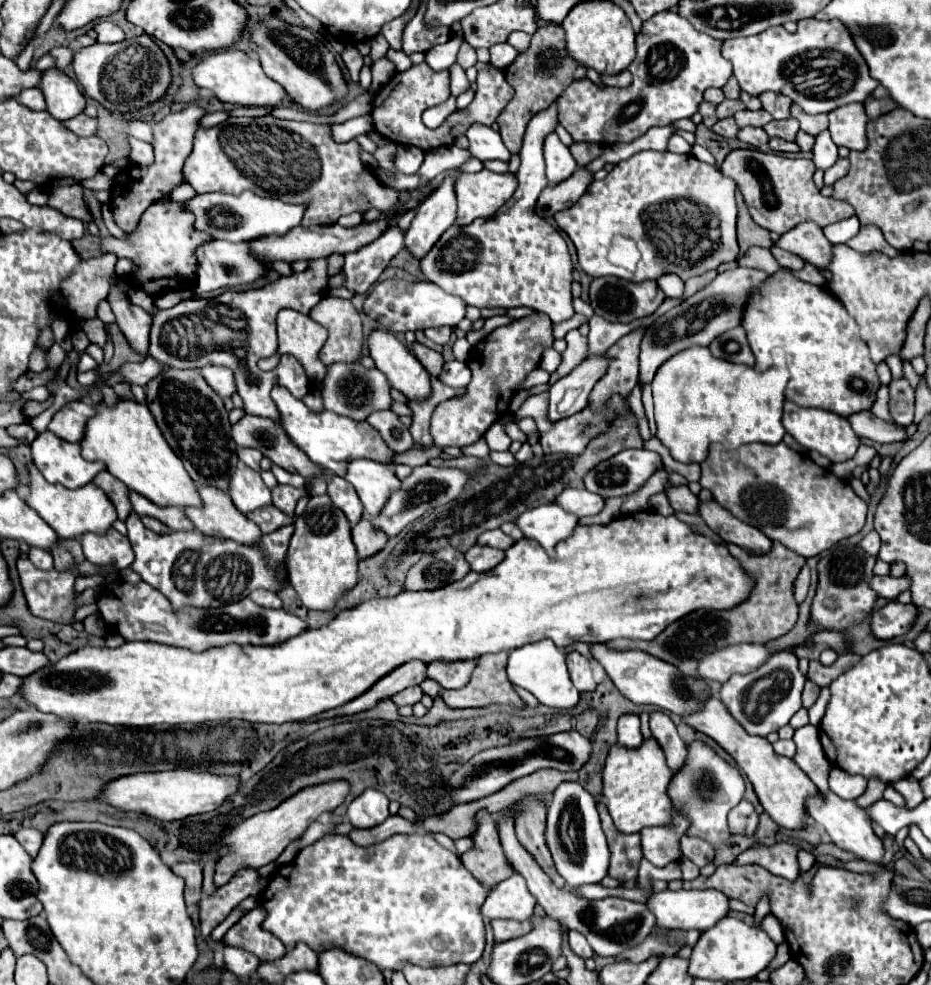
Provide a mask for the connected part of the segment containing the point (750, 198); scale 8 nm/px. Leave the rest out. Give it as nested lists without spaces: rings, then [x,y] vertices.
[[[738,148],[724,158],[720,172],[736,182],[752,220],[776,234],[784,234],[806,220],[812,220],[820,228],[824,228],[854,214],[852,206],[848,206],[846,202],[838,202],[836,198],[820,194],[820,190],[812,182],[814,162],[810,158],[786,158],[774,152]]]

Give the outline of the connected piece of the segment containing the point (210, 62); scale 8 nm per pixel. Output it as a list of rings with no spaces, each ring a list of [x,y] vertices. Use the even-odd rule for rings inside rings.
[[[228,48],[222,52],[214,52],[208,58],[200,60],[194,68],[194,82],[200,88],[212,90],[222,102],[238,104],[238,106],[280,106],[286,100],[286,90],[268,78],[260,66],[260,62],[236,48]]]

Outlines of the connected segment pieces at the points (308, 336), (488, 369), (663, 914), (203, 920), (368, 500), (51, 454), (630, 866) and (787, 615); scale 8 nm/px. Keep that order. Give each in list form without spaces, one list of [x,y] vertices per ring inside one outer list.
[[[282,308],[276,318],[278,324],[278,354],[260,360],[262,370],[272,370],[282,354],[294,356],[306,370],[308,378],[320,382],[326,374],[326,366],[320,362],[318,352],[326,342],[326,330],[292,308]]]
[[[540,312],[500,326],[494,332],[490,332],[480,344],[476,344],[466,360],[468,368],[472,370],[472,380],[466,386],[466,392],[438,404],[432,414],[430,432],[436,446],[462,448],[478,442],[486,434],[486,430],[500,420],[498,416],[508,412],[512,396],[526,380],[526,376],[534,368],[538,368],[544,350],[552,348],[552,344],[552,320]]]
[[[660,890],[660,892],[652,892],[648,902],[646,902],[648,910],[652,910],[652,914],[656,916],[656,926],[662,928],[680,928],[680,930],[708,930],[712,928],[720,918],[726,916],[728,912],[728,898],[726,894],[718,892],[718,890]]]
[[[240,868],[228,884],[224,884],[216,896],[204,898],[200,902],[200,936],[208,938],[210,932],[234,910],[244,898],[260,895],[264,890],[259,882],[259,874],[251,868]]]
[[[352,460],[344,478],[356,488],[364,504],[364,512],[370,518],[380,514],[380,508],[384,508],[384,502],[392,490],[400,490],[400,480],[394,470],[374,460]]]
[[[50,430],[36,436],[30,444],[32,462],[40,474],[52,482],[66,488],[80,488],[104,470],[102,462],[88,462],[80,454],[80,444],[64,442],[56,438]]]
[[[598,802],[598,812],[600,812],[604,834],[610,844],[608,876],[616,878],[620,882],[636,880],[636,868],[642,858],[640,836],[638,834],[620,834],[616,830],[616,826],[612,824],[612,818],[610,818],[604,802]]]
[[[676,512],[676,518],[686,522],[694,532],[700,532],[702,536],[708,536],[710,540],[724,544],[730,550],[730,554],[740,562],[742,570],[746,574],[750,574],[754,580],[750,596],[744,602],[740,602],[738,606],[734,606],[732,610],[696,610],[696,612],[680,618],[680,622],[672,622],[670,626],[666,626],[666,630],[660,632],[654,640],[644,642],[644,640],[620,638],[620,640],[608,642],[608,646],[620,646],[620,650],[624,650],[624,648],[644,650],[664,662],[680,666],[684,660],[700,660],[700,658],[704,658],[704,654],[710,654],[712,650],[720,650],[724,646],[732,646],[732,644],[740,644],[740,642],[762,642],[762,644],[770,642],[770,640],[786,634],[796,624],[798,604],[794,602],[794,596],[792,596],[792,582],[806,562],[804,558],[800,558],[800,554],[796,554],[794,550],[788,550],[780,542],[774,542],[772,552],[756,556],[734,544],[724,542],[718,534],[714,534],[706,526],[706,522],[698,514]]]

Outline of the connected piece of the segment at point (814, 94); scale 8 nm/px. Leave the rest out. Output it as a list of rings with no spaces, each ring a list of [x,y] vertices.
[[[808,18],[798,22],[798,30],[794,34],[790,34],[784,26],[772,26],[766,32],[756,36],[732,38],[722,44],[722,56],[732,62],[734,76],[738,78],[738,84],[744,92],[748,92],[750,96],[758,96],[766,90],[784,94],[810,116],[830,112],[850,102],[864,102],[870,96],[870,92],[880,84],[868,74],[868,64],[864,62],[862,54],[856,50],[852,36],[848,34],[848,30],[840,20],[824,22],[824,20]]]

